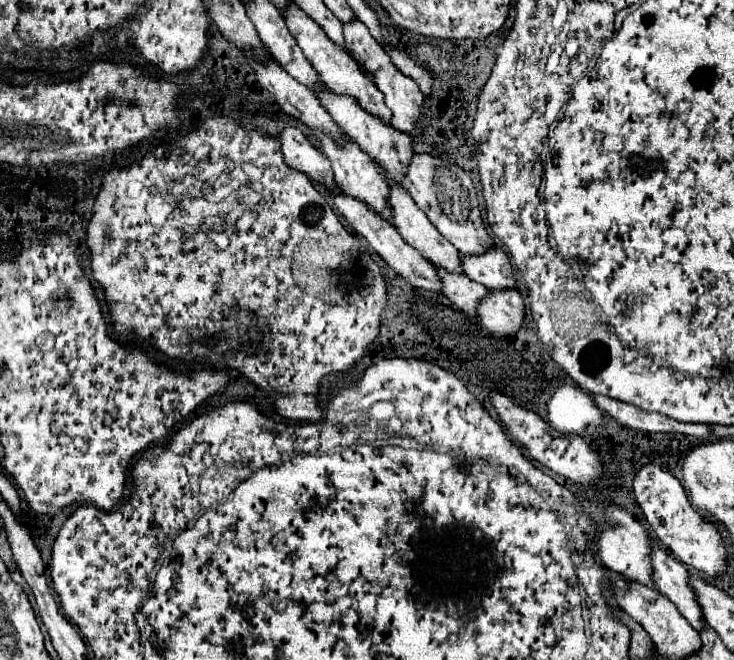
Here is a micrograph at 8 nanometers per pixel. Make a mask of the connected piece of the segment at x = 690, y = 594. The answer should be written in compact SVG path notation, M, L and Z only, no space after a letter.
M653 541L651 559L653 559L653 577L659 593L675 603L675 607L691 623L691 627L695 627L697 631L703 631L705 619L697 603L697 595L689 585L687 567L679 563L673 555L669 555L667 549L661 549L655 541Z

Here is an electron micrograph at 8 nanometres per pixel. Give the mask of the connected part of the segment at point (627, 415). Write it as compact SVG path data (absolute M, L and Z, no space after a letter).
M595 395L593 397L597 407L607 411L613 419L619 423L635 429L635 431L647 431L647 433L683 433L683 435L695 435L695 437L707 437L707 425L705 423L679 423L667 415L643 411L635 405Z

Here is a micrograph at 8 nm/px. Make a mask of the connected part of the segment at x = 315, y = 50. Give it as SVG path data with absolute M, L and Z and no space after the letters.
M289 3L289 7L287 7L287 11L283 13L283 17L285 17L285 21L287 21L287 27L289 27L291 35L297 39L299 47L305 51L305 57L313 63L315 71L319 73L321 81L323 81L331 91L335 91L337 95L349 95L349 97L353 97L353 99L359 103L361 109L369 111L371 115L379 117L385 125L389 125L389 123L391 123L391 111L389 111L389 107L385 105L381 91L377 89L377 85L371 83L371 79L365 79L363 71L357 69L355 59L353 59L349 53L345 53L341 47L333 45L333 41L327 39L327 35L323 33L323 29L321 29L313 19L309 19L299 7L295 7L295 3Z

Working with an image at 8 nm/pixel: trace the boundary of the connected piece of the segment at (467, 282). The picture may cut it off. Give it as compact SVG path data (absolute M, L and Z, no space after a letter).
M439 269L437 273L441 277L445 297L463 313L477 317L477 303L489 293L487 287L481 287L481 283L471 281L467 275L451 275L445 269Z

